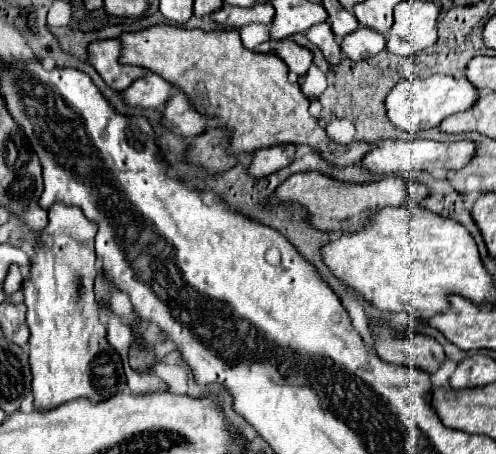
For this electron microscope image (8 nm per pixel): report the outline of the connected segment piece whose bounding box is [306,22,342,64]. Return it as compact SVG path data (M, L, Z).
M322 22L322 24L316 24L316 26L308 28L306 38L310 42L314 42L324 52L324 56L330 64L340 64L340 60L342 60L340 44L338 44L336 36L332 34L332 28L330 28L328 22Z

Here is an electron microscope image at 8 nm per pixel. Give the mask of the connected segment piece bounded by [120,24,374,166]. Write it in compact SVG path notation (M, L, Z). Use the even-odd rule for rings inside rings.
M158 24L148 30L140 32L130 32L120 36L122 42L122 60L124 64L134 64L142 66L146 70L152 70L160 74L162 78L170 80L176 84L188 98L194 102L194 106L220 120L220 126L226 126L232 130L232 140L230 140L230 150L232 152L246 152L252 154L260 148L274 146L274 144L308 144L314 150L318 150L328 162L334 166L350 166L350 164L360 164L364 154L374 148L372 142L352 142L352 144L338 144L334 142L326 130L320 126L316 118L310 116L308 112L308 98L302 94L298 82L292 82L288 78L288 66L284 60L280 60L274 54L258 54L254 50L244 48L238 30L186 30L182 26L174 24Z

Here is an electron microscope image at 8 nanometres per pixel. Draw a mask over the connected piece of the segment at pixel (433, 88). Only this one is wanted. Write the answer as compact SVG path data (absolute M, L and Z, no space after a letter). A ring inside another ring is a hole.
M434 74L428 78L418 78L418 80L402 80L398 82L392 92L386 98L386 110L390 122L404 130L404 132L420 132L432 126L438 126L444 118L456 114L456 112L466 112L478 102L478 88L472 86L472 82L462 76L446 76L446 74Z

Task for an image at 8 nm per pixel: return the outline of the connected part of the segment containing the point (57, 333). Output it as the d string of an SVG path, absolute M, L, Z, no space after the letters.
M54 204L48 210L48 226L42 236L36 238L28 228L22 228L22 238L34 242L36 258L32 260L30 278L24 280L24 302L28 306L26 322L30 326L30 364L32 364L32 392L34 406L38 410L52 410L68 400L86 398L92 404L104 402L110 396L124 392L126 374L120 354L106 342L106 328L100 324L100 306L94 296L94 278L96 278L96 254L94 254L94 236L96 224L90 222L80 208Z

